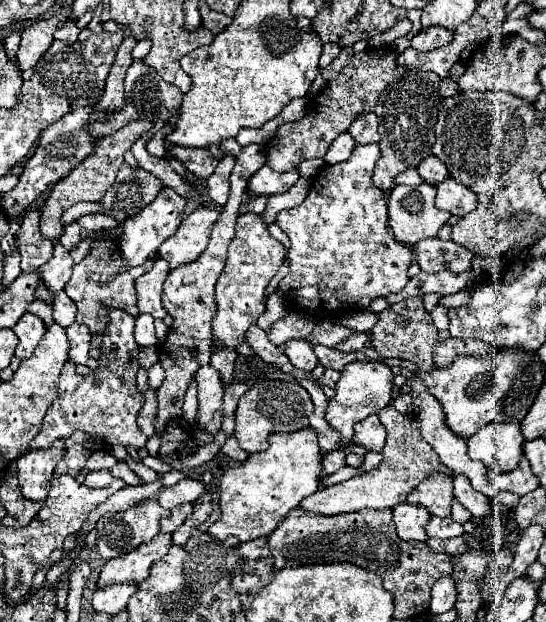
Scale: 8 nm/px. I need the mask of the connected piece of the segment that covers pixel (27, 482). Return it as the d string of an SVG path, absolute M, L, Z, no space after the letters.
M56 440L52 448L30 450L16 460L20 492L24 498L34 502L42 502L46 498L54 468L64 456L64 444L64 440Z

